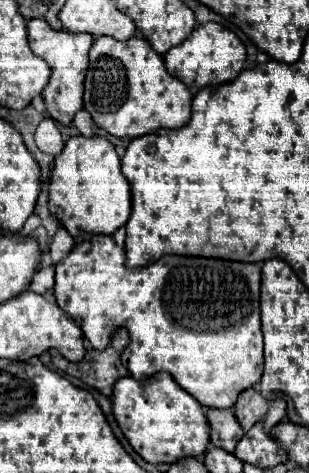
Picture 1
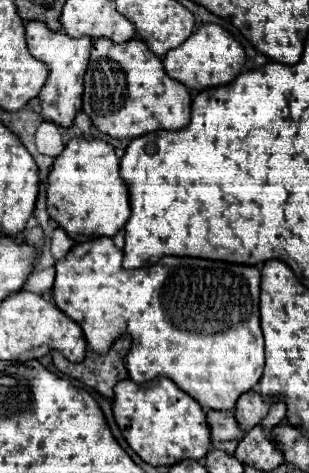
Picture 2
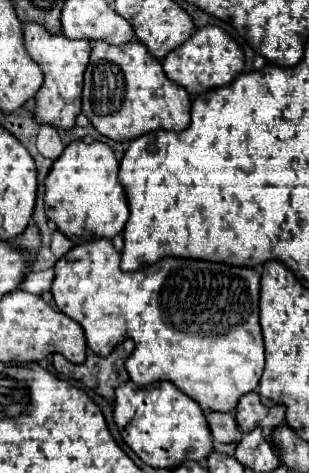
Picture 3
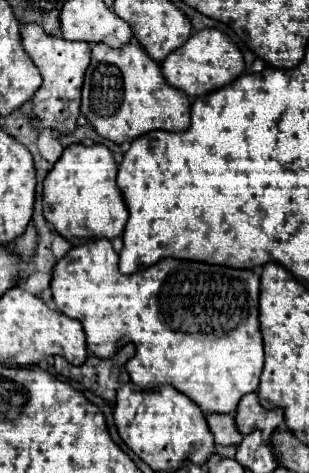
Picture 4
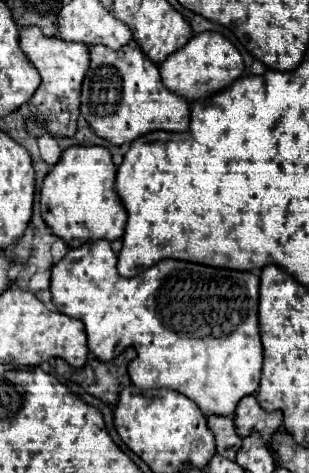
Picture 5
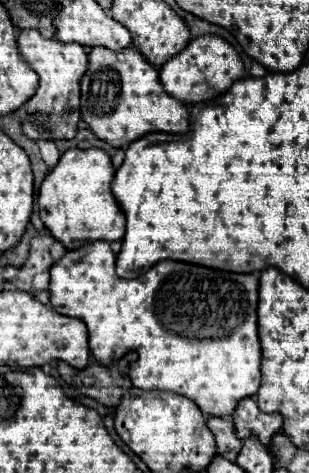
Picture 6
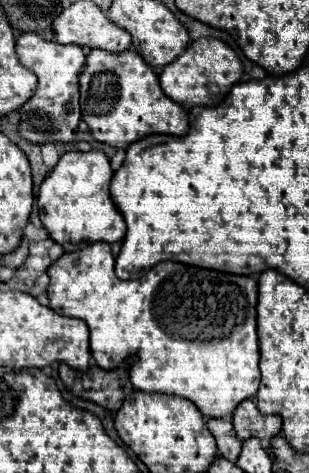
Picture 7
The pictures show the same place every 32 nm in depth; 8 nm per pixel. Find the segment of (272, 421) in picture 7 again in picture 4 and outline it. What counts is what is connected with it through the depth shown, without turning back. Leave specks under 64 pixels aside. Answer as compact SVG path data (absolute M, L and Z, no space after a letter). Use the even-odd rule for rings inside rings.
M246 394L236 408L236 426L244 436L248 432L260 430L264 440L268 442L270 434L276 428L280 428L282 422L284 422L284 412L280 412L280 408L274 408L274 410L262 408L256 394Z

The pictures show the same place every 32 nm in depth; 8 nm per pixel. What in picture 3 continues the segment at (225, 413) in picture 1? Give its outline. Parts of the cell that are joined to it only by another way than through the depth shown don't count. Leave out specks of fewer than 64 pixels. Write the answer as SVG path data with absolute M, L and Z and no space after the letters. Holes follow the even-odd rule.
M208 412L206 414L210 432L214 436L214 450L234 456L238 442L242 440L242 432L230 412Z

